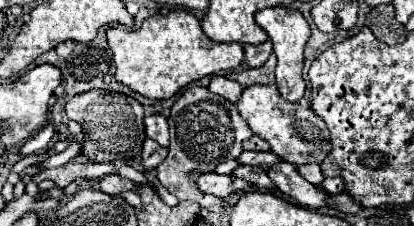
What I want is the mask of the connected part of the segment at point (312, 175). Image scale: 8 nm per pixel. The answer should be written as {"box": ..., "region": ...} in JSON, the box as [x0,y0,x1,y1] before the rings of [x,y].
{"box":[298,164,324,184],"region":[[[304,164],[304,166],[298,166],[298,172],[300,172],[300,176],[306,178],[310,184],[320,184],[320,182],[324,180],[324,176],[322,176],[318,164]]]}

